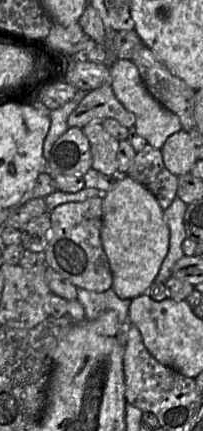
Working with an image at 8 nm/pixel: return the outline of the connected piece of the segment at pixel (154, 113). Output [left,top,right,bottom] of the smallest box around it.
[110,59,181,149]

